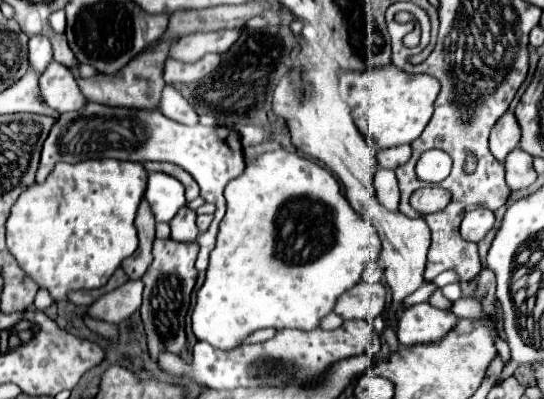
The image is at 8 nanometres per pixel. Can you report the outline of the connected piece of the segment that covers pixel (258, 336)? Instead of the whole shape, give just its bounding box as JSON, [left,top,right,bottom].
[242,328,276,344]

